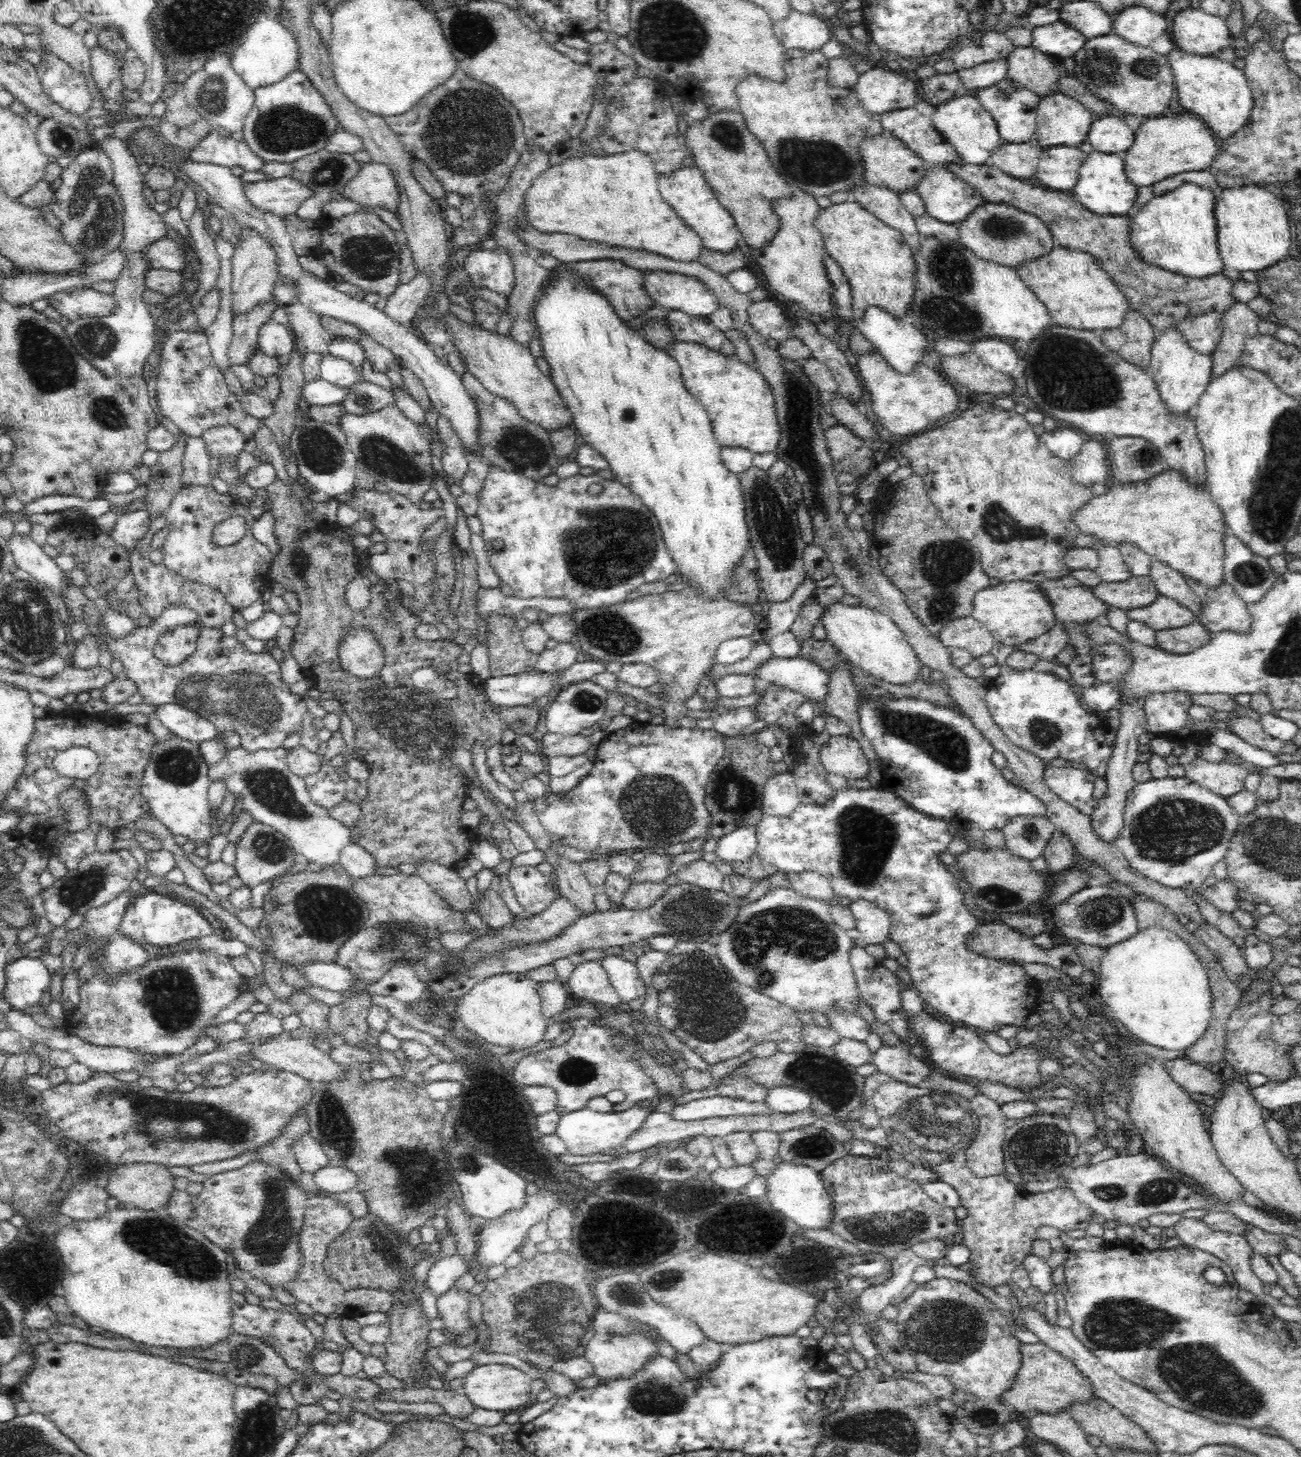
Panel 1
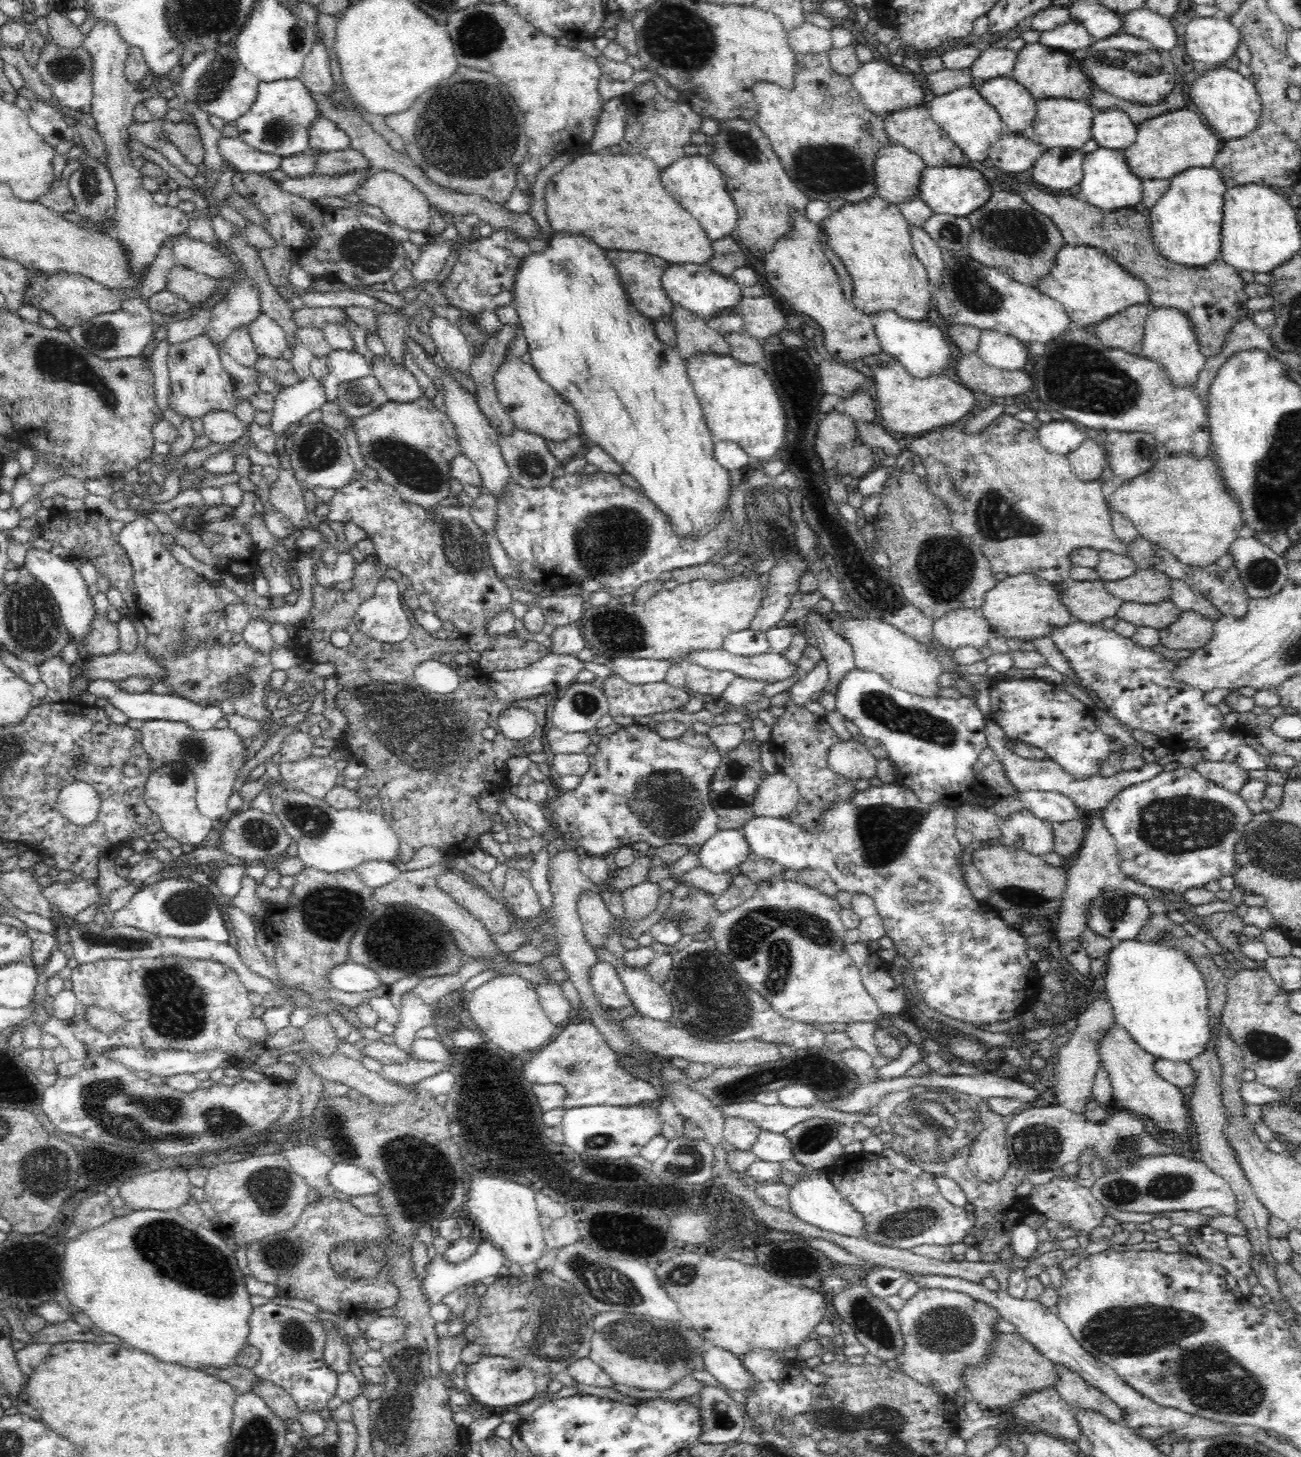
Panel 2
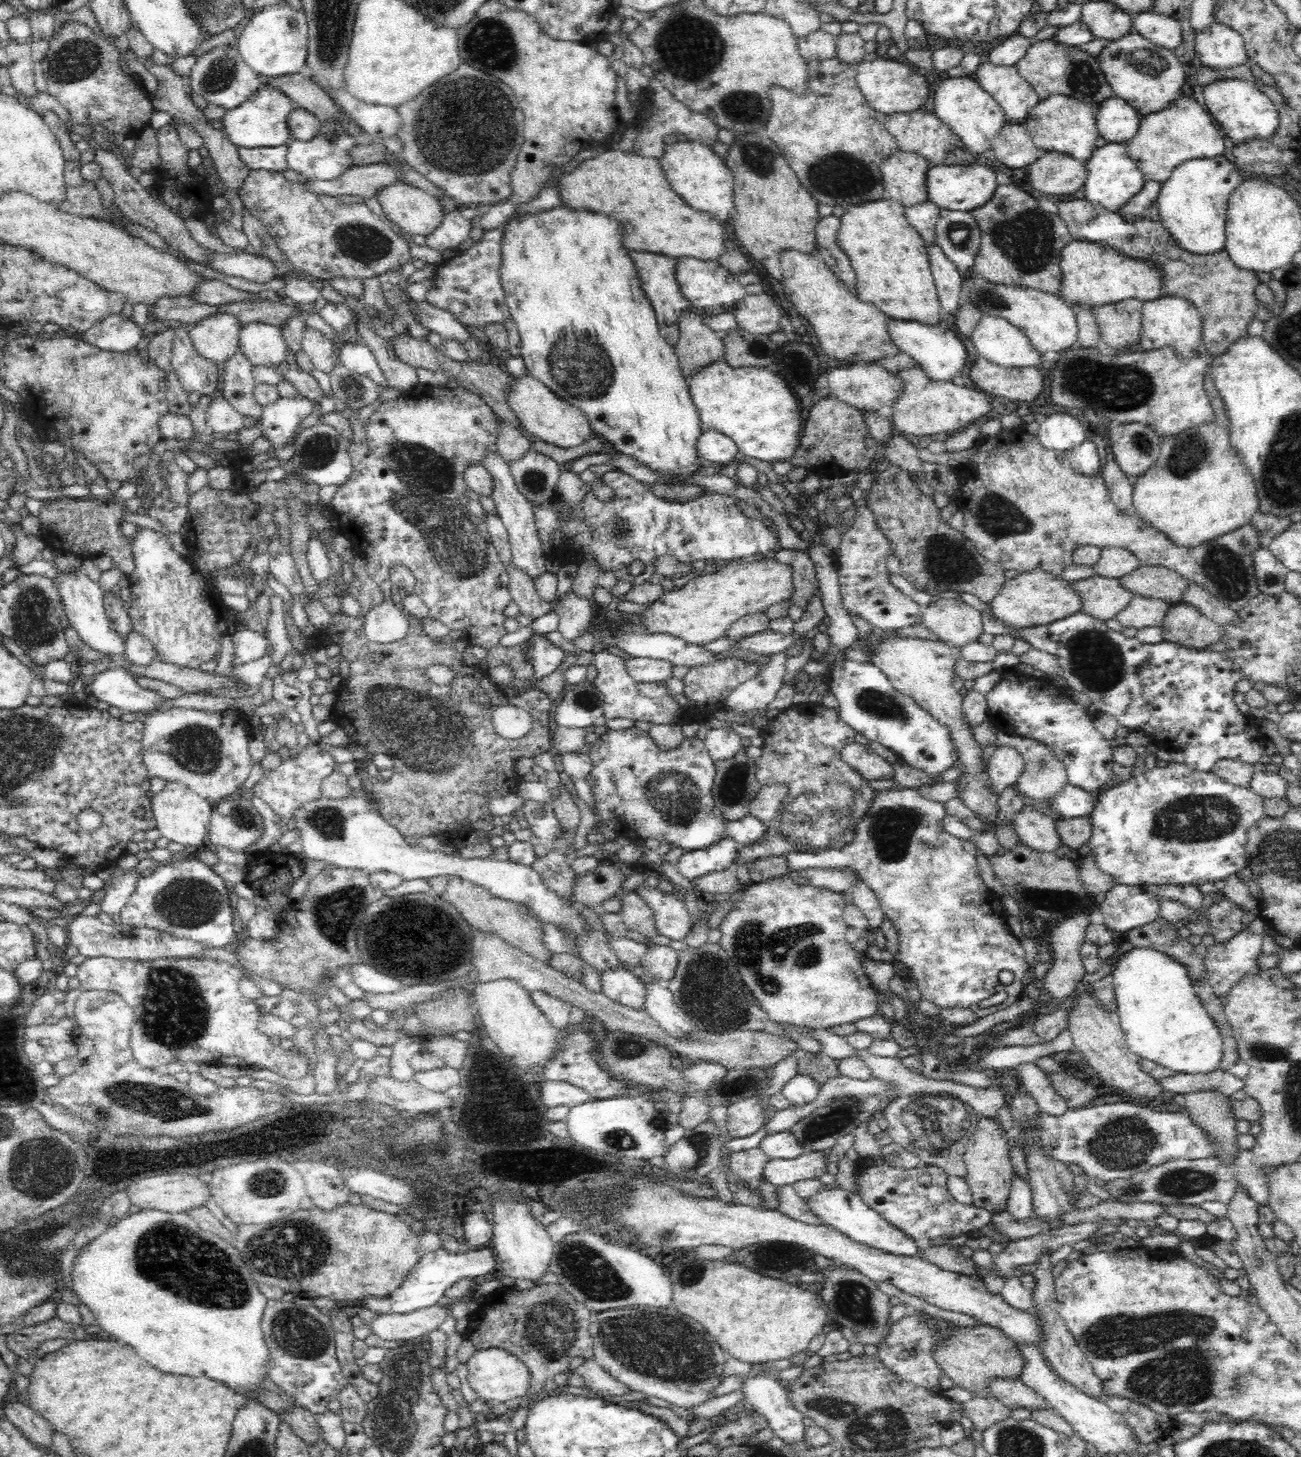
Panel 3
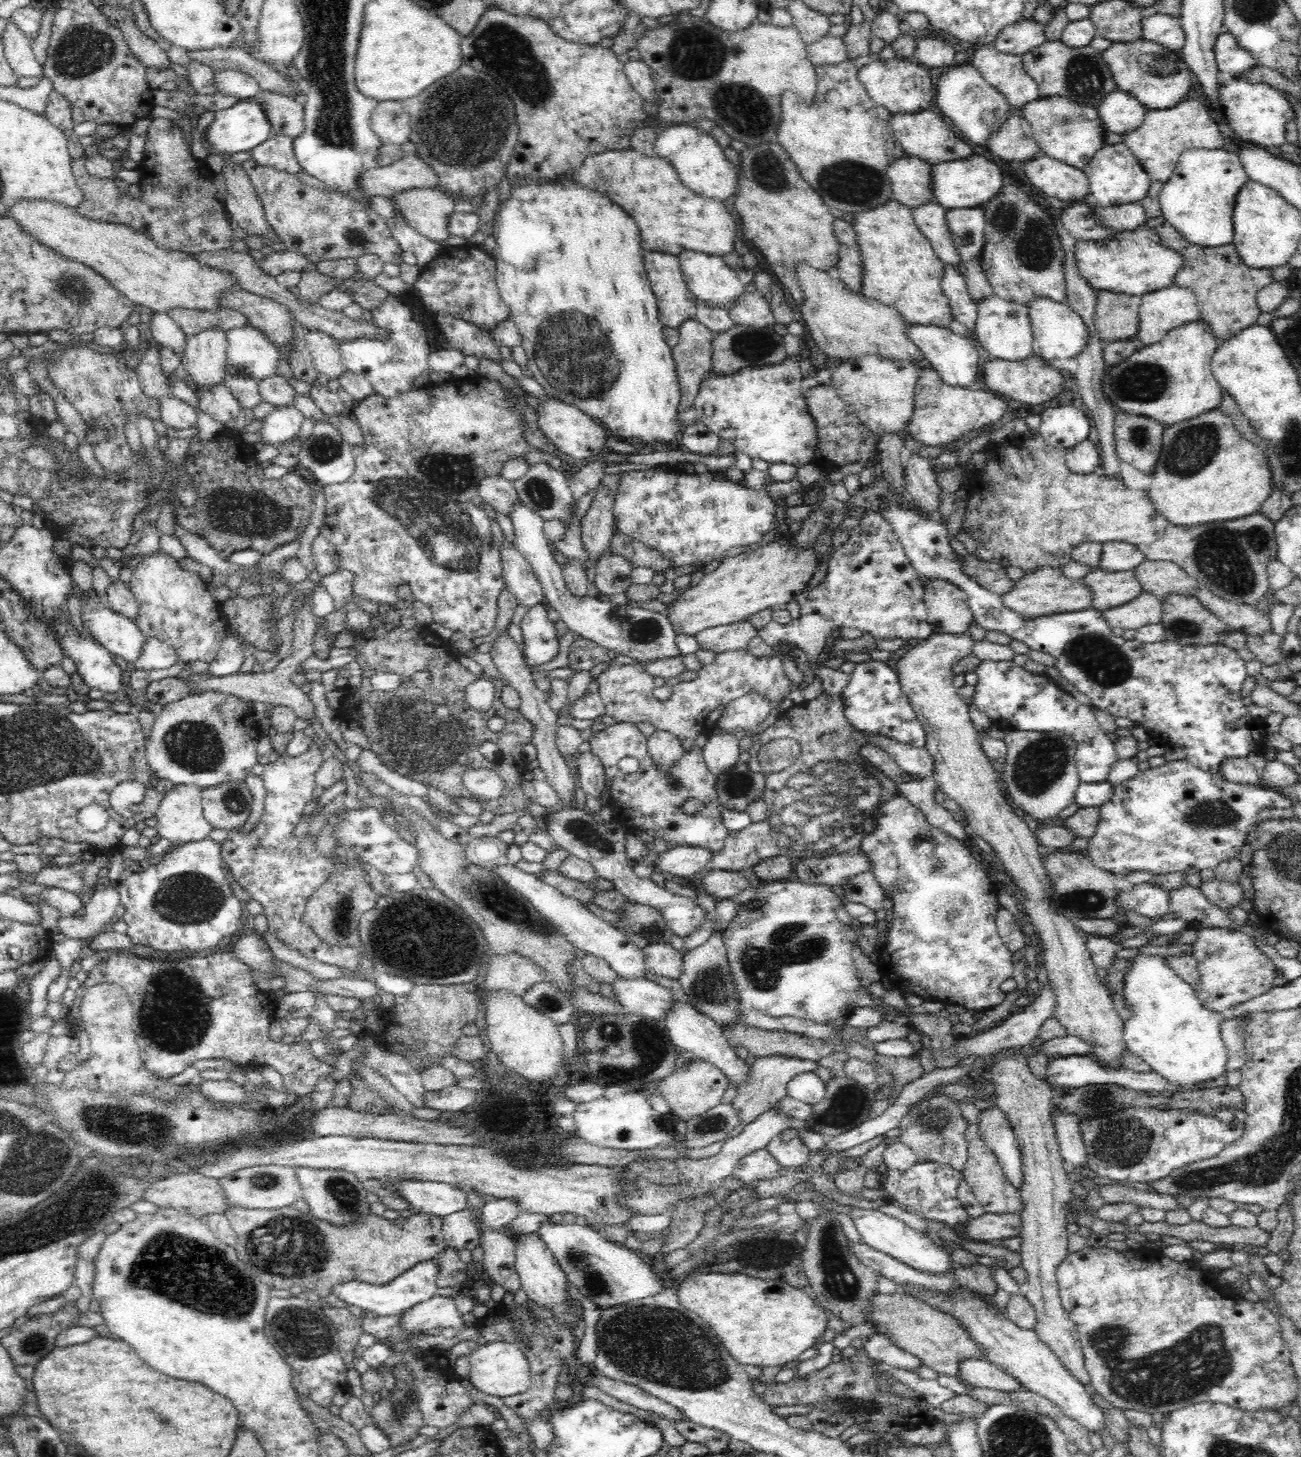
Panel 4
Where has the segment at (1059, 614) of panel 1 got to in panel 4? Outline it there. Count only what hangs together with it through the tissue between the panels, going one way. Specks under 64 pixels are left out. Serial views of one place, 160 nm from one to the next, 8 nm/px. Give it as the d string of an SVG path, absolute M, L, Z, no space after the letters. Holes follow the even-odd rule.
M1093 568L1083 579L1084 585L1092 591L1092 607L1102 612L1115 609L1142 594L1142 585L1136 580L1135 569L1108 571Z

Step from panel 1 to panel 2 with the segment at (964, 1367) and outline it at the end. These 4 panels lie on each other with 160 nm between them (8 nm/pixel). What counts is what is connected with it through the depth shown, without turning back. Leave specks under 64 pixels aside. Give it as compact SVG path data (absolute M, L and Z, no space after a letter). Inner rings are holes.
M920 1289L897 1312L904 1337L903 1349L895 1356L898 1370L939 1395L955 1399L958 1388L966 1388L966 1370L986 1365L987 1358L994 1356L992 1324L998 1318L996 1309L959 1291Z

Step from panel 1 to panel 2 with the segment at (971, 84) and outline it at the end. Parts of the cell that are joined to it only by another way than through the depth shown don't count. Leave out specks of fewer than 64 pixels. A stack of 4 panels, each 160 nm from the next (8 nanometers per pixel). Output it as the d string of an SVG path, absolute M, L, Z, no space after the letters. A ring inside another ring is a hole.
M989 47L971 64L972 80L977 85L994 77L1011 76L1016 58L1016 51Z

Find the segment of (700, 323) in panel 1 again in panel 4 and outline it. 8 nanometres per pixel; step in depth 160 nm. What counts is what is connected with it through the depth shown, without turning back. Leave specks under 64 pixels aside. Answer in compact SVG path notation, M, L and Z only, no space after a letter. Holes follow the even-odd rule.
M685 321L679 327L679 342L671 347L680 387L680 412L692 412L706 373L712 368L715 334L700 322Z

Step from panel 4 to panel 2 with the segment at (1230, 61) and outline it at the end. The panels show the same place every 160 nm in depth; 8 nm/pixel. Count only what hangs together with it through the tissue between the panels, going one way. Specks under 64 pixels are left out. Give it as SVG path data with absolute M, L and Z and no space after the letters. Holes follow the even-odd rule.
M1221 15L1190 17L1185 26L1187 54L1195 64L1220 66L1236 55L1241 32Z

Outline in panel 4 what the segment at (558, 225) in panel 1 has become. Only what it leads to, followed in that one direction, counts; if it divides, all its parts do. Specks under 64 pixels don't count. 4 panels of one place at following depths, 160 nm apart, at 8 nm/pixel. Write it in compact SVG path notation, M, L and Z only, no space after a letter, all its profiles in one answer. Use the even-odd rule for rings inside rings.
M632 148L620 150L605 150L600 154L588 155L584 162L572 172L572 180L577 186L586 190L604 192L612 202L620 204L640 226L642 248L644 251L666 253L679 256L686 250L723 257L734 251L738 224L734 222L731 212L722 202L708 202L708 198L700 198L692 194L676 174L676 169L670 161L660 155L646 156Z

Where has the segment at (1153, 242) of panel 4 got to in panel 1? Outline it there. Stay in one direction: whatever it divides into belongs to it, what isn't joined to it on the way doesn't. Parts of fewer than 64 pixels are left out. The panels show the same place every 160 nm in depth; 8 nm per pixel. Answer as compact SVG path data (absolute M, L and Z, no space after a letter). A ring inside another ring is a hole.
M1055 246L1049 254L1022 263L1016 270L1046 305L1052 325L1101 333L1118 328L1130 309L1124 293L1116 288L1116 283L1096 263L1092 254Z

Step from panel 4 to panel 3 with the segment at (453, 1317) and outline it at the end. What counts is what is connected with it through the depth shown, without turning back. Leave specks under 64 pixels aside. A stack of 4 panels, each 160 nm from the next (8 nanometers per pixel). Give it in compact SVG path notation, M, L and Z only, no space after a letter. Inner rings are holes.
M432 1306L411 1313L381 1314L369 1325L384 1340L410 1340L436 1330L449 1316L449 1306Z

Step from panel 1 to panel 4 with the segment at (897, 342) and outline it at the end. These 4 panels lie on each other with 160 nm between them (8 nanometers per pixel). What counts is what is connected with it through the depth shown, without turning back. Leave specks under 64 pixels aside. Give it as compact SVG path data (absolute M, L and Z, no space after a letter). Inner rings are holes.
M910 325L906 326L909 341L920 349L922 358L930 362L932 369L940 375L940 380L950 386L968 387L980 378L978 350L965 336L954 334L948 327Z

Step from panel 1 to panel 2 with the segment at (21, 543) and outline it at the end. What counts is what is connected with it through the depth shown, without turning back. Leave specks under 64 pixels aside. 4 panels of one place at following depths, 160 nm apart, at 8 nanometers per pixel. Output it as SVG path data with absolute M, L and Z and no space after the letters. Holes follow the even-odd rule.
M27 545L27 555L22 571L30 573L36 579L40 579L42 584L48 587L48 591L53 594L66 625L67 631L72 634L73 640L82 643L86 640L86 636L90 634L90 624L96 618L96 610L92 603L92 597L88 593L88 585L78 568L70 559L62 558L54 555L50 551L44 551Z

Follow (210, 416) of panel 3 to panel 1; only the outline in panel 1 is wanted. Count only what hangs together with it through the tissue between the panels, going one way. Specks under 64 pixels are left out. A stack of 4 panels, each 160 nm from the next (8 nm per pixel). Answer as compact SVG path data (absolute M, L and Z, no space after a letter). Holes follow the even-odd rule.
M224 425L214 429L208 429L202 434L206 441L206 449L211 457L224 458L239 455L244 450L246 437L236 429L236 426Z

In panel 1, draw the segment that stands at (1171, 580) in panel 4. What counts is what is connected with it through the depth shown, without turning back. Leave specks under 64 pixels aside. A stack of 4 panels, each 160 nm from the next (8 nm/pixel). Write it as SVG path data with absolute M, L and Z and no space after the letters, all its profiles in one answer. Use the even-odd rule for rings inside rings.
M1148 575L1131 576L1124 582L1103 580L1092 591L1104 604L1126 611L1148 606L1159 595L1154 581Z

